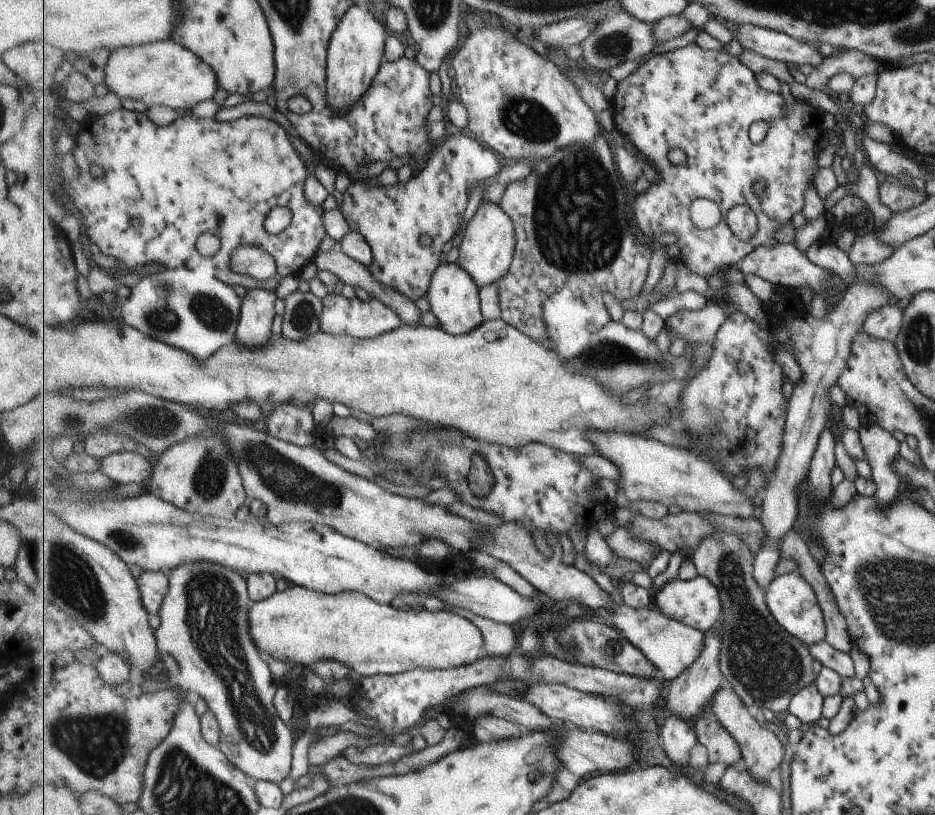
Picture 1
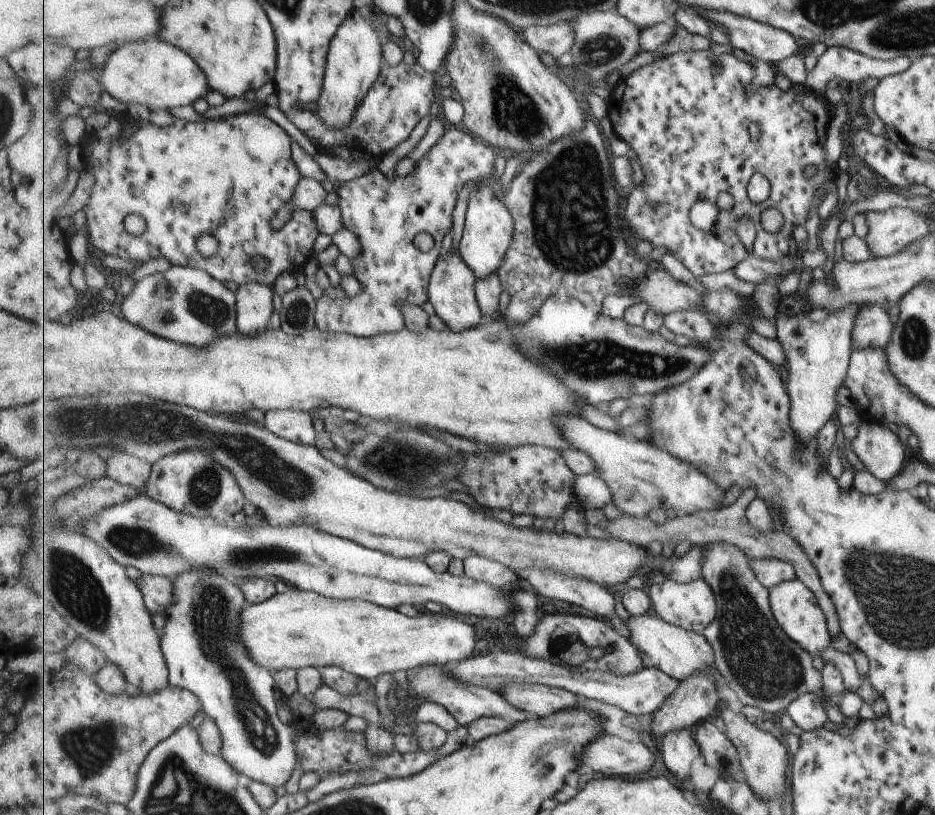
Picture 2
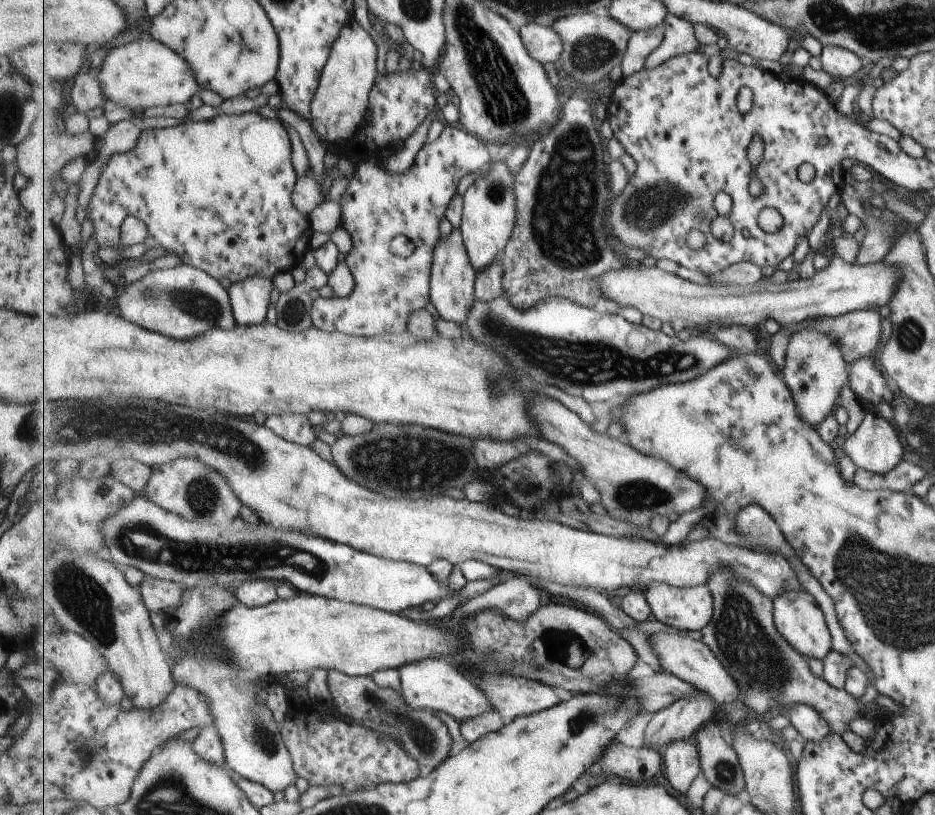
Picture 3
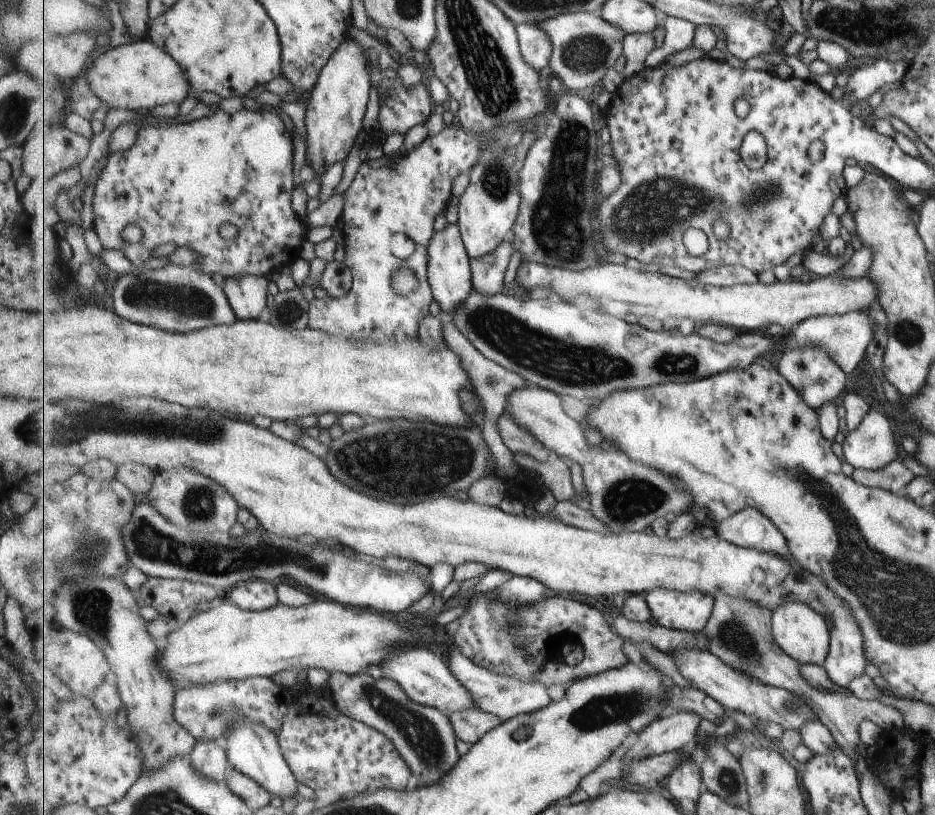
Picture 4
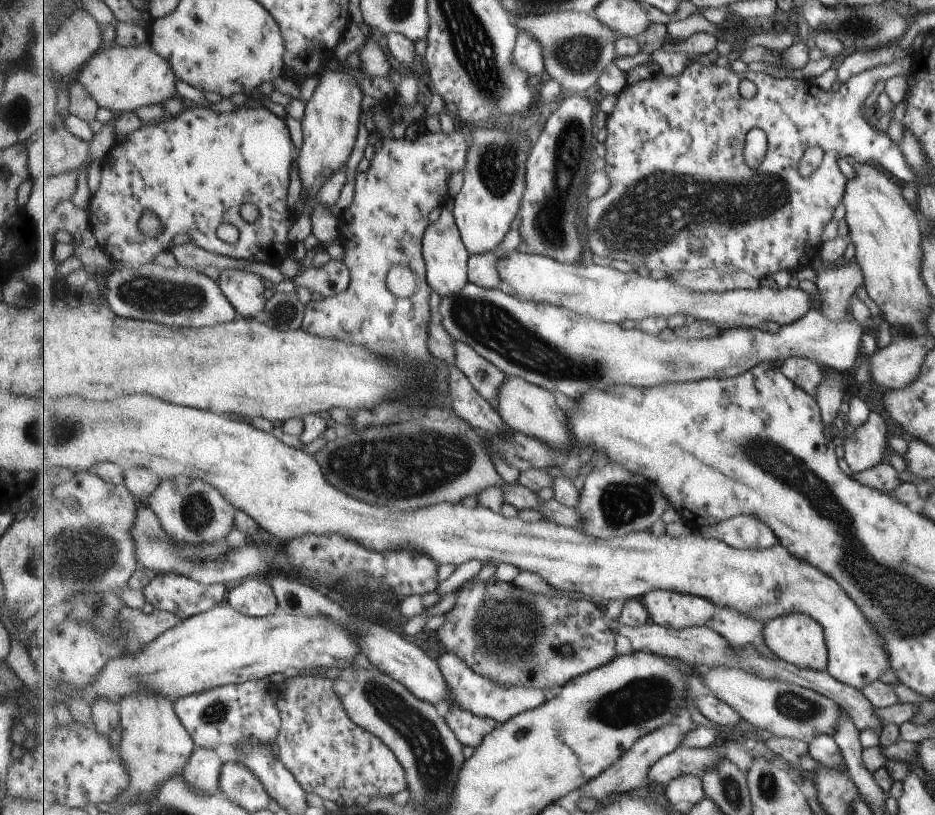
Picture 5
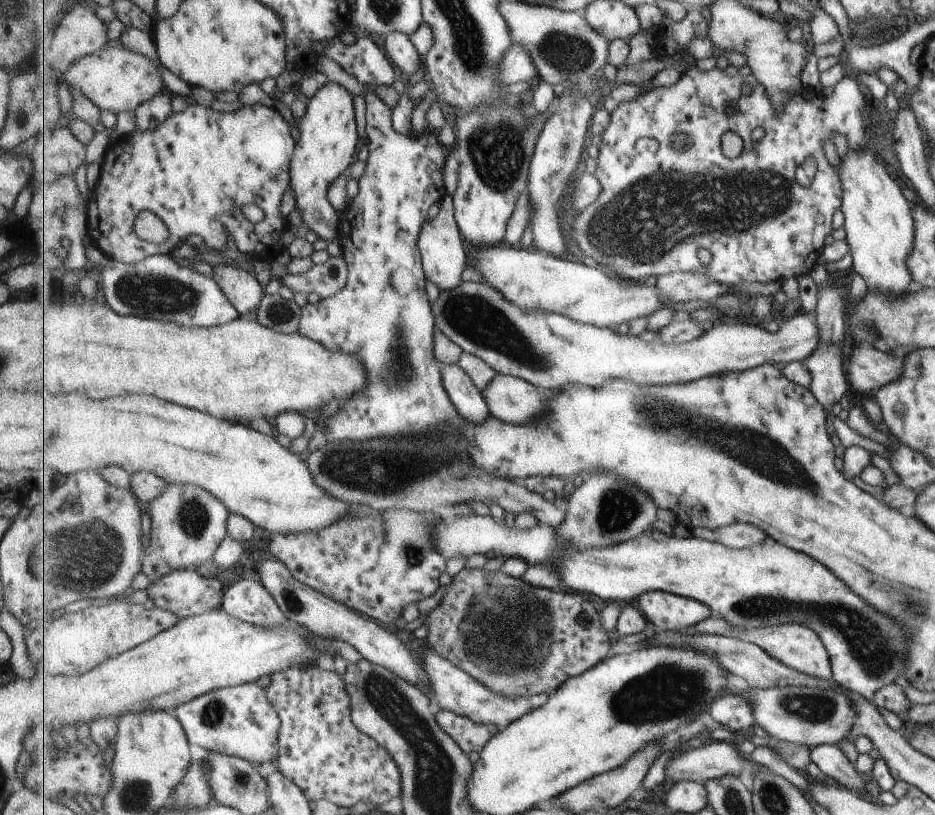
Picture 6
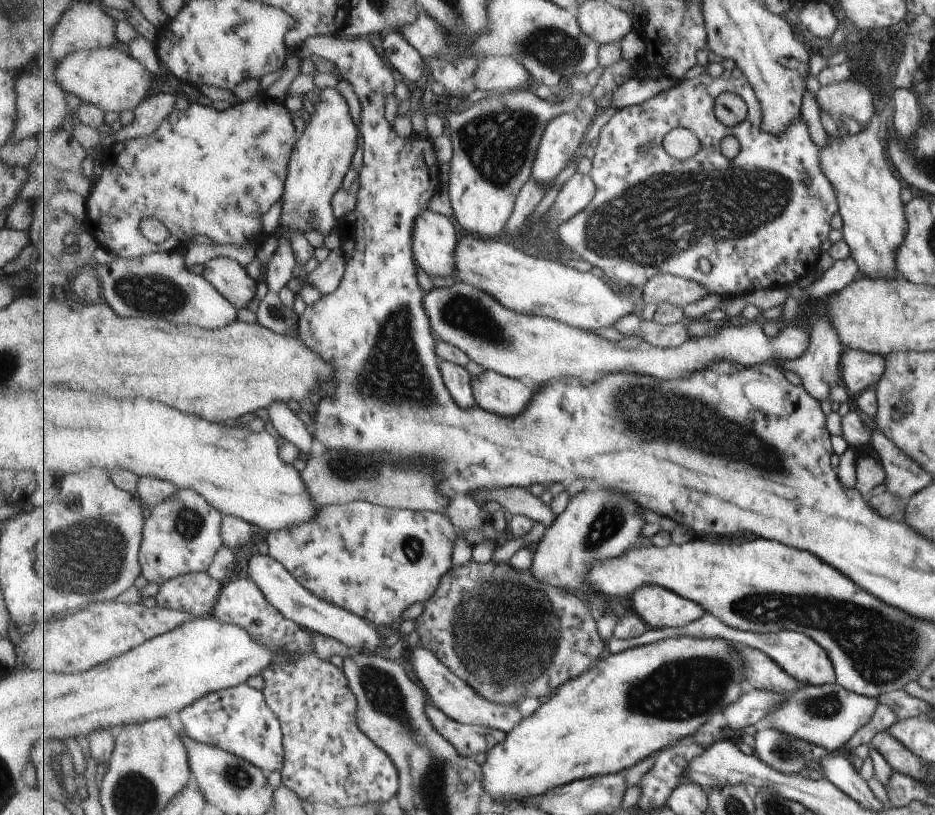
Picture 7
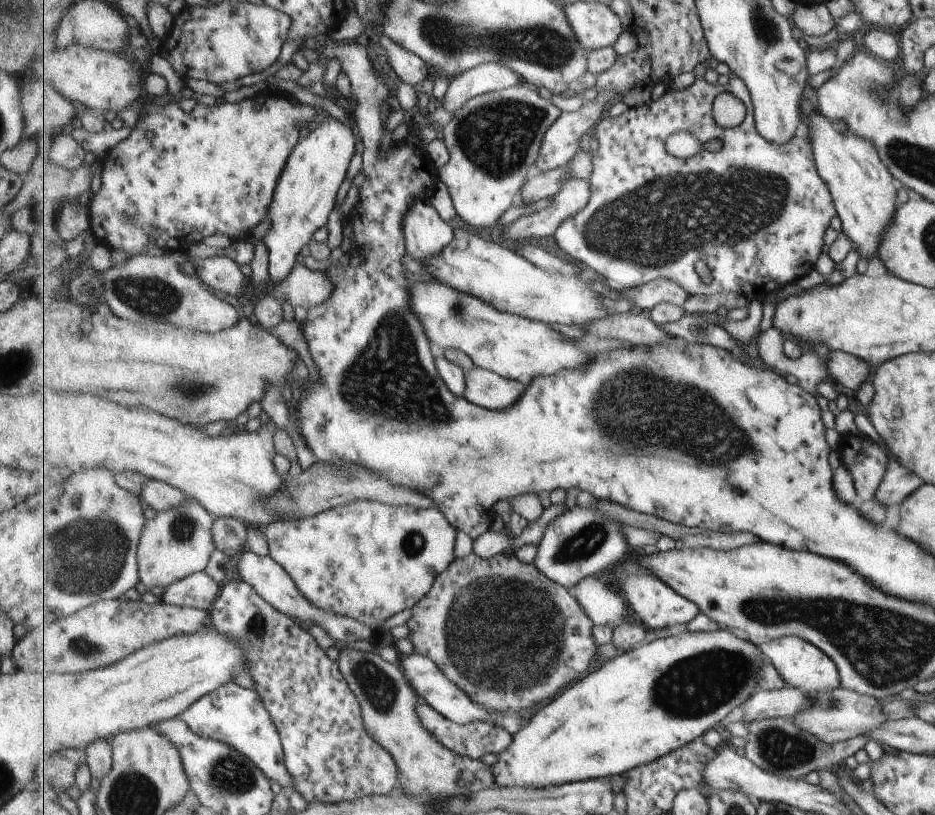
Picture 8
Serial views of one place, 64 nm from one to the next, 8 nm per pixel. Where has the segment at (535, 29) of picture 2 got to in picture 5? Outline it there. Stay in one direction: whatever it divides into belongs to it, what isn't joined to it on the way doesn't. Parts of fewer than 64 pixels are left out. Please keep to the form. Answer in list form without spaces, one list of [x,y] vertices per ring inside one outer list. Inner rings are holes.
[[[522,31],[522,34],[519,35],[517,50],[513,55],[515,64],[531,75],[533,79],[541,82],[547,78],[543,46],[526,31]]]

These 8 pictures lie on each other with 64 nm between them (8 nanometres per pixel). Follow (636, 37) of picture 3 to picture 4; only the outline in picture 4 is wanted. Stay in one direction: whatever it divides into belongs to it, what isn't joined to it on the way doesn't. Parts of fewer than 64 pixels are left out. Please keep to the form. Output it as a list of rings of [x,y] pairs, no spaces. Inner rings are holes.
[[[632,33],[625,38],[625,58],[628,60],[625,71],[626,79],[640,74],[647,68],[647,60],[656,48],[652,33]]]

